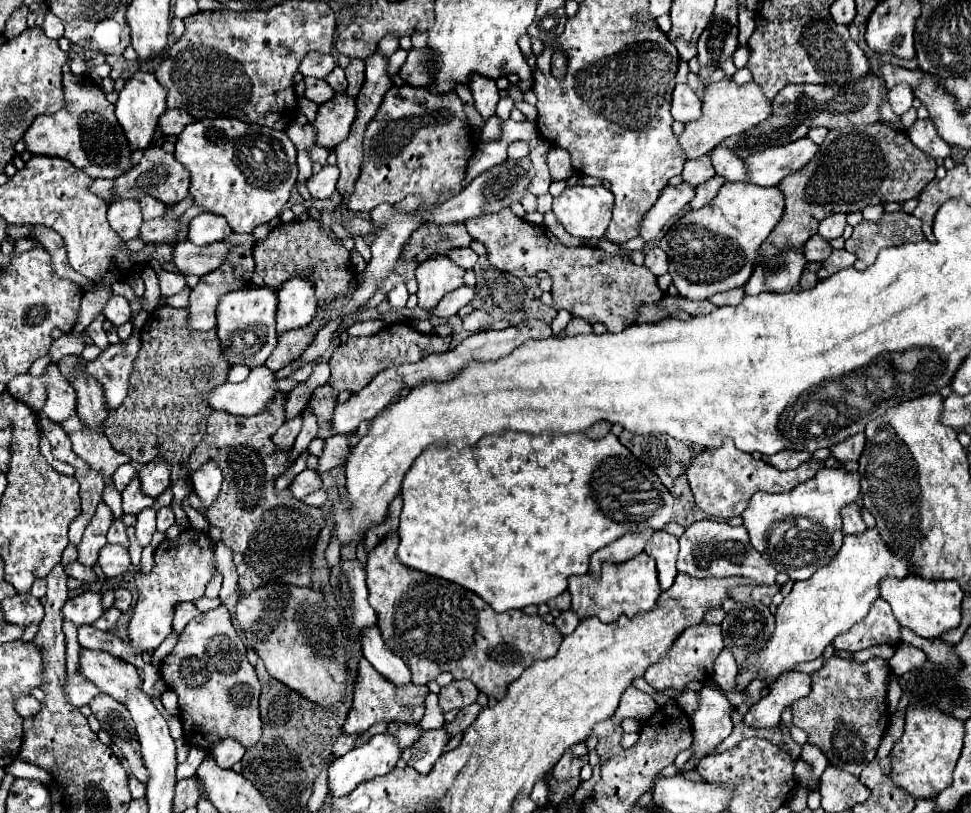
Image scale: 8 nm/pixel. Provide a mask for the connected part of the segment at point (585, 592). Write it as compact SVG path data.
M639 553L625 563L605 561L599 579L595 579L589 573L569 577L569 593L571 593L571 611L577 613L579 619L597 617L603 623L611 623L617 621L619 615L633 617L639 611L649 611L655 607L655 601L661 593L655 559L649 557L647 553Z

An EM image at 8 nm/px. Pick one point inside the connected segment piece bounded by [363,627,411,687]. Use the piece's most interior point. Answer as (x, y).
(393, 668)

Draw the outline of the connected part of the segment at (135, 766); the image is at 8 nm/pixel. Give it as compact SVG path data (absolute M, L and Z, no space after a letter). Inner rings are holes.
M97 695L89 703L93 715L99 719L101 729L111 737L113 745L119 749L119 753L127 759L131 773L145 783L145 767L141 765L141 753L139 753L139 741L133 729L133 719L129 717L129 711L125 705L113 701L113 697Z

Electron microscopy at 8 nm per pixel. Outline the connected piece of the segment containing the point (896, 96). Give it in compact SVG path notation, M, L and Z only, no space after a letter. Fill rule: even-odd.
M907 83L895 85L895 89L889 91L889 105L895 115L903 115L913 103L913 89Z

